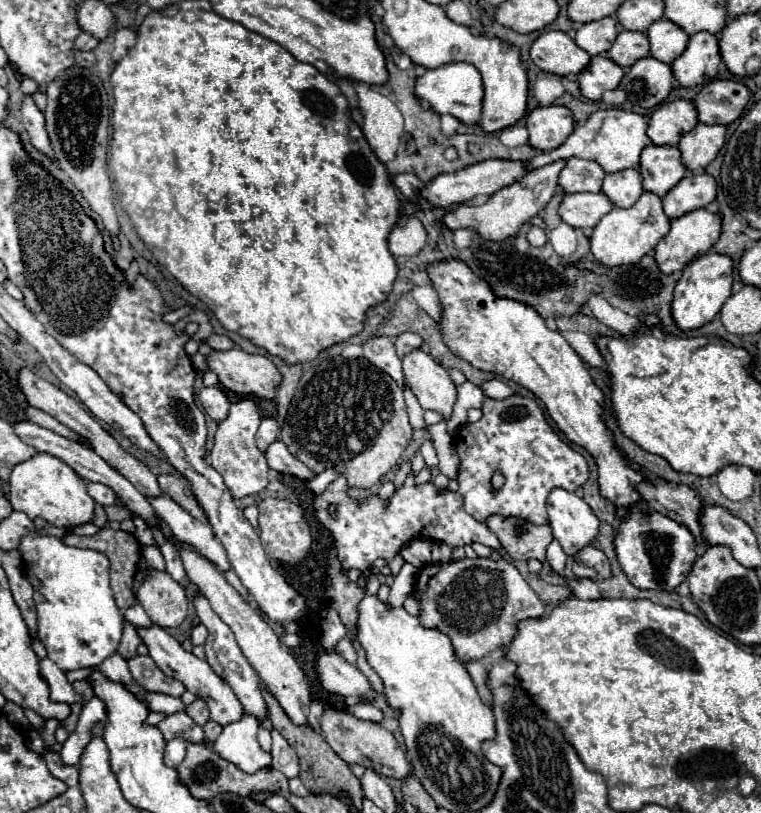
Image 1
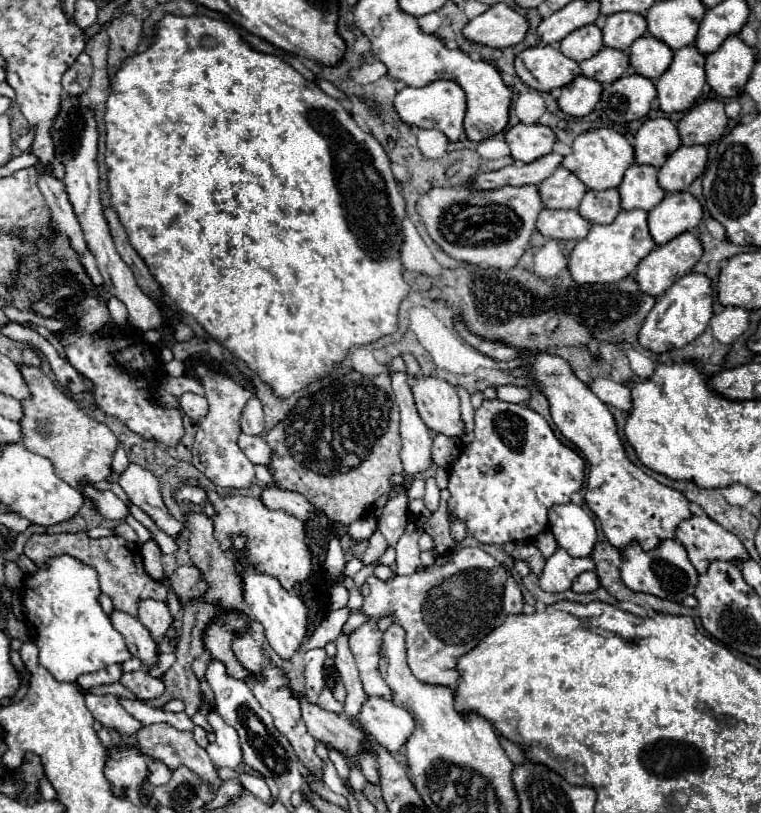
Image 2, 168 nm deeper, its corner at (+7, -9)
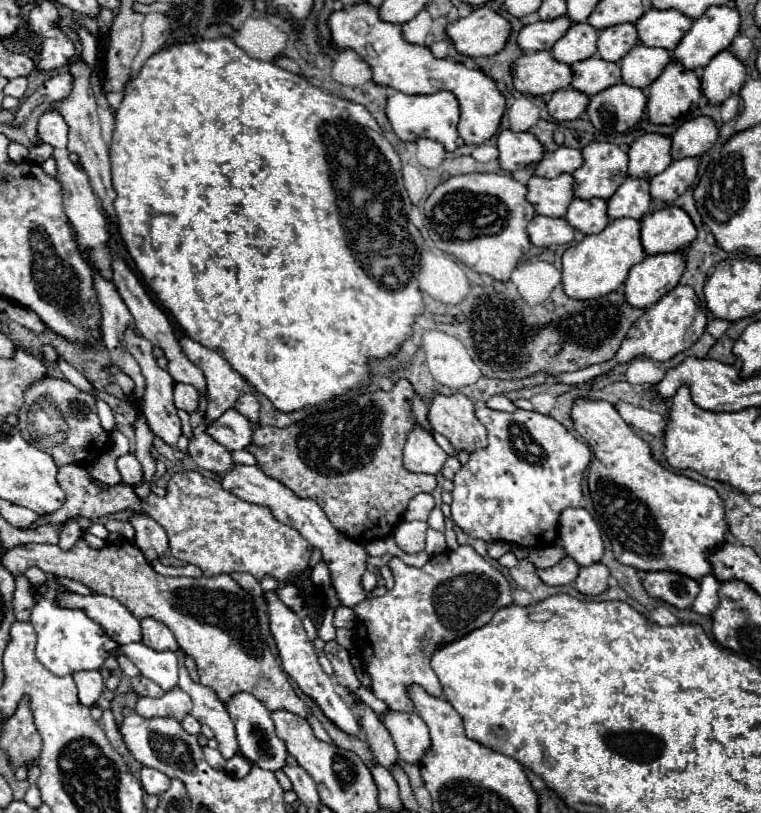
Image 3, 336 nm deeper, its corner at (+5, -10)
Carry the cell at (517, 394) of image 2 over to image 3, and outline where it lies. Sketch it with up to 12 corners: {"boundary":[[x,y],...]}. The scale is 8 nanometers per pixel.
{"boundary":[[675,286],[631,326],[611,362],[555,376],[583,384],[633,358],[665,362],[691,348],[707,316]]}

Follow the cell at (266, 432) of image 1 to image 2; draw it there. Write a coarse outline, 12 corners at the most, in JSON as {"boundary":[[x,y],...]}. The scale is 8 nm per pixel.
{"boundary":[[257,397],[241,413],[241,429],[247,435],[265,433],[265,415]]}

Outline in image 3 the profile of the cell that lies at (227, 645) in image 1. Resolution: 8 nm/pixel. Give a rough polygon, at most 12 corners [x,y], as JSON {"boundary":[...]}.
{"boundary":[[241,692],[227,702],[243,756],[281,770],[287,748],[271,712]]}

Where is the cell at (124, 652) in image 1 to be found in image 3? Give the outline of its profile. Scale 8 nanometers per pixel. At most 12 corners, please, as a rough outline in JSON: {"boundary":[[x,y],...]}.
{"boundary":[[97,670],[75,672],[79,702],[91,708],[103,692]]}

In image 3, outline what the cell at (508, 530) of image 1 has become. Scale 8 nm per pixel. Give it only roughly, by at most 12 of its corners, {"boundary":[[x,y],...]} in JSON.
{"boundary":[[559,544],[531,548],[535,568],[551,568],[565,558]]}

